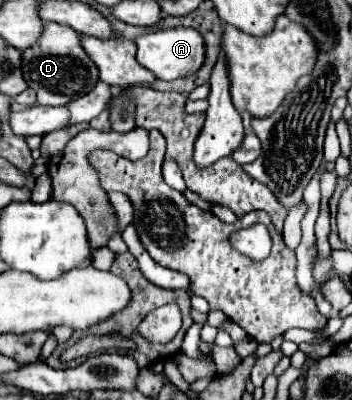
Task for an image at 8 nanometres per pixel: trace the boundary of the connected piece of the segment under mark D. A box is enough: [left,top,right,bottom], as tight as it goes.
[21,23,97,105]

